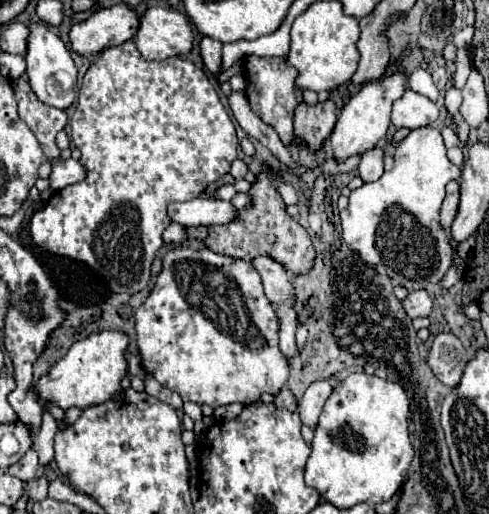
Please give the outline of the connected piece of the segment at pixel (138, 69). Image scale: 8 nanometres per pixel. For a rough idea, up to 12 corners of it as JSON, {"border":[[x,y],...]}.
{"border":[[134,41],[82,79],[88,177],[30,221],[134,295],[230,171],[234,123],[192,61]]}

